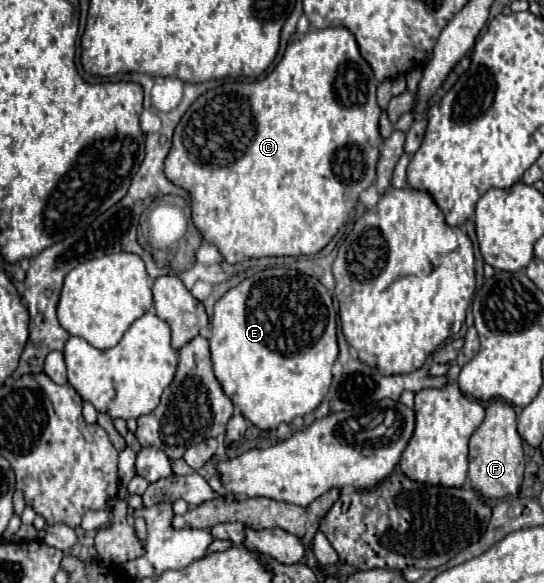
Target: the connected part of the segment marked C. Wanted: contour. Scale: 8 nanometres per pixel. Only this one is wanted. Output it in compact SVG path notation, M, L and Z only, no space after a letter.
M310 28L306 34L300 34L300 32L292 34L292 38L288 40L284 58L266 78L252 80L252 82L230 80L216 88L210 88L200 98L196 98L196 102L186 110L186 114L182 116L182 120L178 122L178 126L174 130L174 144L164 162L164 172L170 182L174 182L176 186L182 186L190 192L192 218L194 218L196 228L200 230L200 234L206 242L212 242L214 246L218 246L218 250L226 262L236 264L246 258L316 254L344 226L344 222L350 216L350 210L358 202L360 192L364 192L376 180L376 164L378 164L380 144L382 144L382 136L378 130L382 110L376 102L376 86L378 86L378 80L374 78L370 64L362 58L356 38L348 28L324 28L324 30Z

